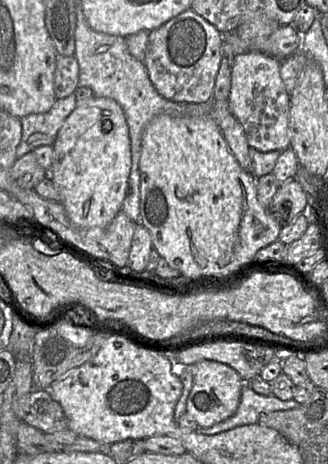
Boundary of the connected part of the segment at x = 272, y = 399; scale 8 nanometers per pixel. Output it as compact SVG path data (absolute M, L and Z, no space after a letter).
M244 384L241 400L235 414L211 427L198 428L206 435L214 435L242 425L257 423L261 414L298 408L300 403L294 399L283 401L274 395L264 396L256 393L249 384Z

